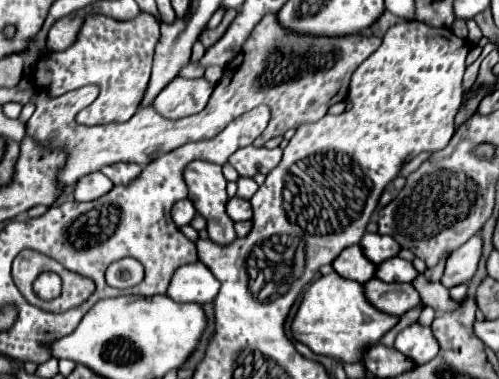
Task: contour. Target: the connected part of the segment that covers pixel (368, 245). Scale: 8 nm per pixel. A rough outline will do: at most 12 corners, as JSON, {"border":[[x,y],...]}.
{"border":[[366,233],[362,253],[372,263],[396,257],[400,245],[390,235]]}

